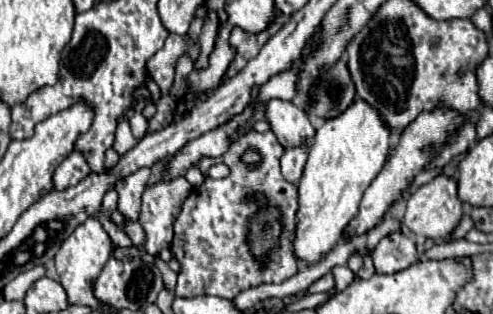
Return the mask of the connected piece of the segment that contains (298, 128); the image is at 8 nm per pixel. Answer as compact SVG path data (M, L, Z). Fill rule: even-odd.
M273 99L267 103L267 121L271 123L271 131L277 135L283 147L309 145L315 137L315 129L303 109L293 105L291 101Z

